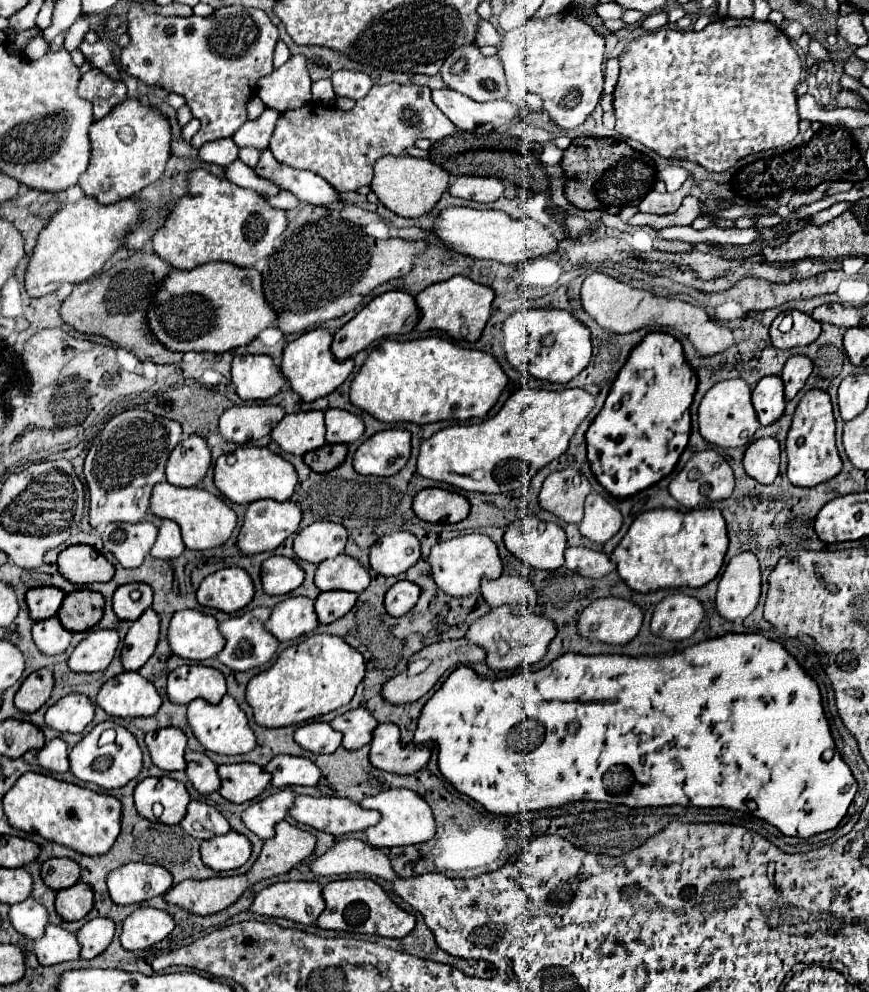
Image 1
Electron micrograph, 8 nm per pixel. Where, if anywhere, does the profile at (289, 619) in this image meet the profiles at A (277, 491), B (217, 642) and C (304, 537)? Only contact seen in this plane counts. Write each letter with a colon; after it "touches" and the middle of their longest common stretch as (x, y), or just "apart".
A: apart
B: apart
C: apart

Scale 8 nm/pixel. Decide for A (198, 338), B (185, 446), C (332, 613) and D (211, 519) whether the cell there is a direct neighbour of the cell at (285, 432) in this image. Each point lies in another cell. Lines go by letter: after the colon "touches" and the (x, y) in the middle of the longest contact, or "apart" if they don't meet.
A: apart
B: apart
C: apart
D: apart

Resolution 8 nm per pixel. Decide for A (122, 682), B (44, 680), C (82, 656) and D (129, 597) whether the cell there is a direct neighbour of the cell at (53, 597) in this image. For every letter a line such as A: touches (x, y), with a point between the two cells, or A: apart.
A: apart
B: apart
C: apart
D: apart

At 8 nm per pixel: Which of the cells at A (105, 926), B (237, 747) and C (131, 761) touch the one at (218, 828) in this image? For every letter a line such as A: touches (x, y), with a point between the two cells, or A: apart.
A: apart
B: apart
C: apart

